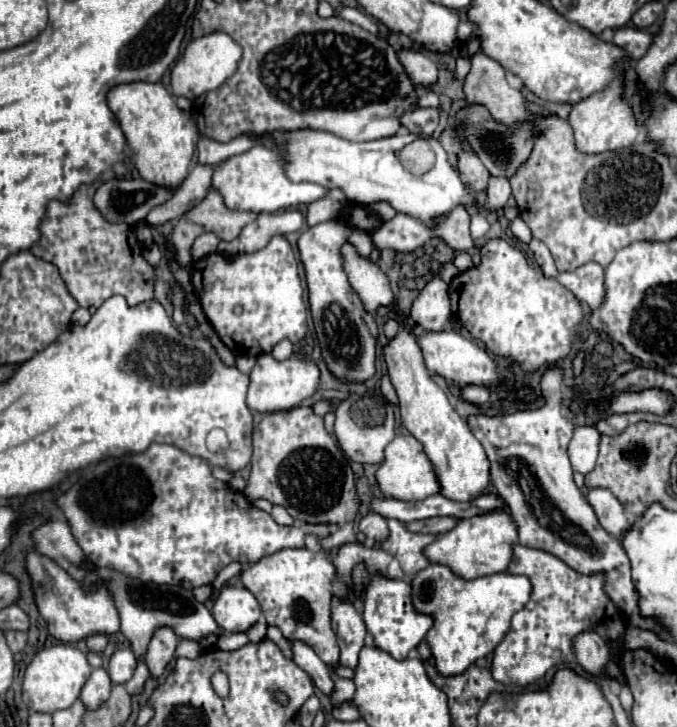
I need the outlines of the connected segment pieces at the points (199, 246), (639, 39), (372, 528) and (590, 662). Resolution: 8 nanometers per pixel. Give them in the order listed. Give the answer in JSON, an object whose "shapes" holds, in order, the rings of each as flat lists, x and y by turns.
{"shapes":[[[204,233,204,235,200,235,200,237,194,241,194,245,192,245,194,261,200,259,200,257,204,257,204,255,208,255,208,253,214,253,214,251,218,249,218,243,220,243,220,239,218,239,214,233]],[[636,27,616,29,614,39,612,39,612,43,614,43,616,47,620,47,622,51,626,51,626,57,628,57,630,63,638,61,638,59,646,53,650,41,652,41,652,35,648,35,646,31,636,29]],[[370,511,368,515,362,517,360,531,368,537,368,541,374,541,374,543,382,543,388,537,386,519,380,513,374,513,374,511]],[[582,631,574,637,576,661,592,675,602,675,602,669,610,657,606,641,596,631]]]}

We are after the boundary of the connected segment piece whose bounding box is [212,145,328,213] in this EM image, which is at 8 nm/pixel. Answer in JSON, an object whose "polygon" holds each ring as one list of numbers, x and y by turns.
{"polygon":[[256,145,240,155,228,157,228,161,222,161,220,165,216,165,214,175,212,175,212,187,216,191,220,191,220,195,224,197,224,205,228,209,252,211,252,213,280,211,280,209,310,205,310,203,318,201,320,197,324,197,328,191,326,187,320,187,314,183,292,183,284,175,282,155,264,145]]}

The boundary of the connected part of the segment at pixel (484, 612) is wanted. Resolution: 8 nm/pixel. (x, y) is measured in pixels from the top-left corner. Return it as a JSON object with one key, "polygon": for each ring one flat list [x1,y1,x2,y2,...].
{"polygon":[[432,563,412,579,412,601,420,613,434,617,434,629,428,631,426,639,436,661,436,669,444,677,464,673,468,665,486,657,504,639,510,619,520,611,532,593,530,579,526,575,496,573,478,579,456,577,446,565]]}

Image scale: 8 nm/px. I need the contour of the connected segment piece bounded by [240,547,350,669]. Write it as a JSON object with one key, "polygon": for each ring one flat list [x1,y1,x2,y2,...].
{"polygon":[[306,547,282,549,280,553,262,557,258,563,242,571,240,581,260,601,268,625,278,627,290,641,310,645,328,667,336,669,340,665,340,647,330,625,332,599,346,599,350,591,348,585,338,577,336,565,328,553,310,551]]}

